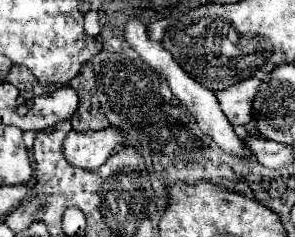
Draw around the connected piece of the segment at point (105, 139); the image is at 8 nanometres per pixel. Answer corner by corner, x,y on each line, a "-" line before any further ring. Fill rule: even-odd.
107,126
103,130
89,130
89,132
75,132
67,134
63,142
65,158
79,168
91,170
99,168
113,152
123,148
123,132
115,126

